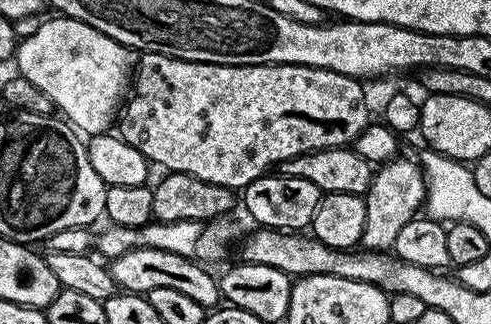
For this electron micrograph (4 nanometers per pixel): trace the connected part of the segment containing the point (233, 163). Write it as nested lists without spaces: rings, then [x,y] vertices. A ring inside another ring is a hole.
[[[144,52],[134,65],[133,91],[122,109],[117,132],[126,144],[133,146],[133,150],[141,150],[141,154],[152,165],[160,164],[167,172],[189,174],[193,178],[201,178],[201,182],[213,182],[213,186],[242,190],[248,188],[257,178],[268,175],[278,164],[289,158],[354,145],[355,139],[362,134],[369,123],[367,104],[363,101],[363,88],[359,84],[362,83],[356,77],[334,72],[331,68],[314,68],[308,64],[206,64],[192,60],[178,60],[156,52]]]

